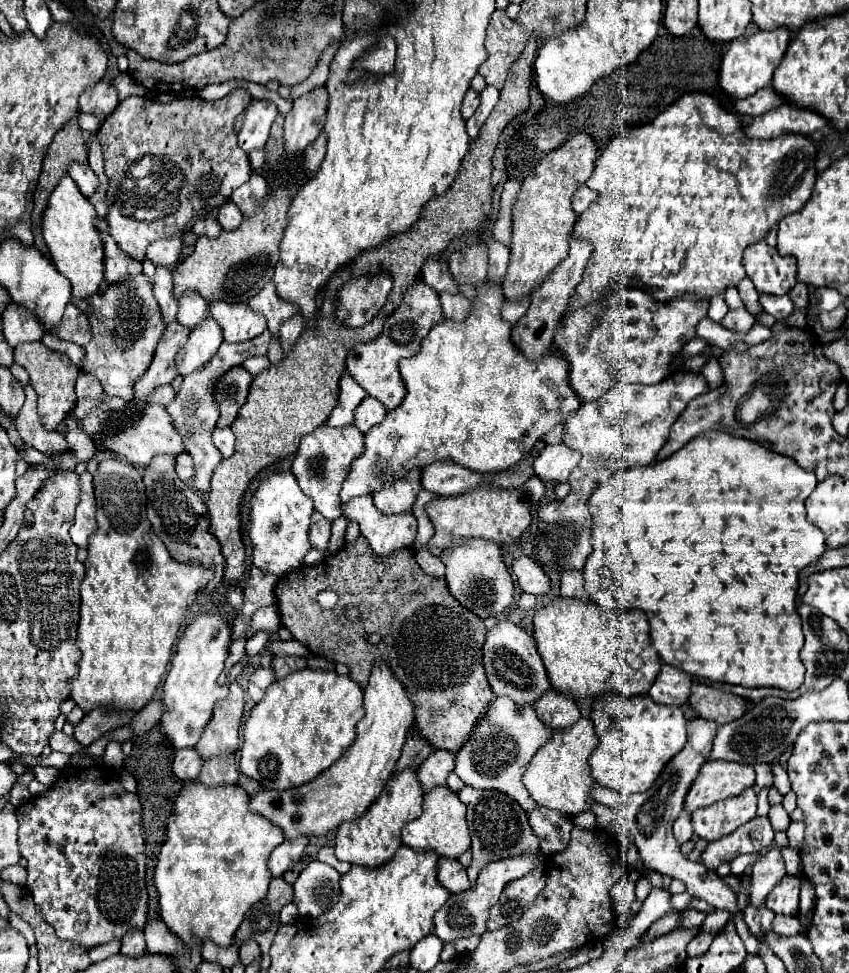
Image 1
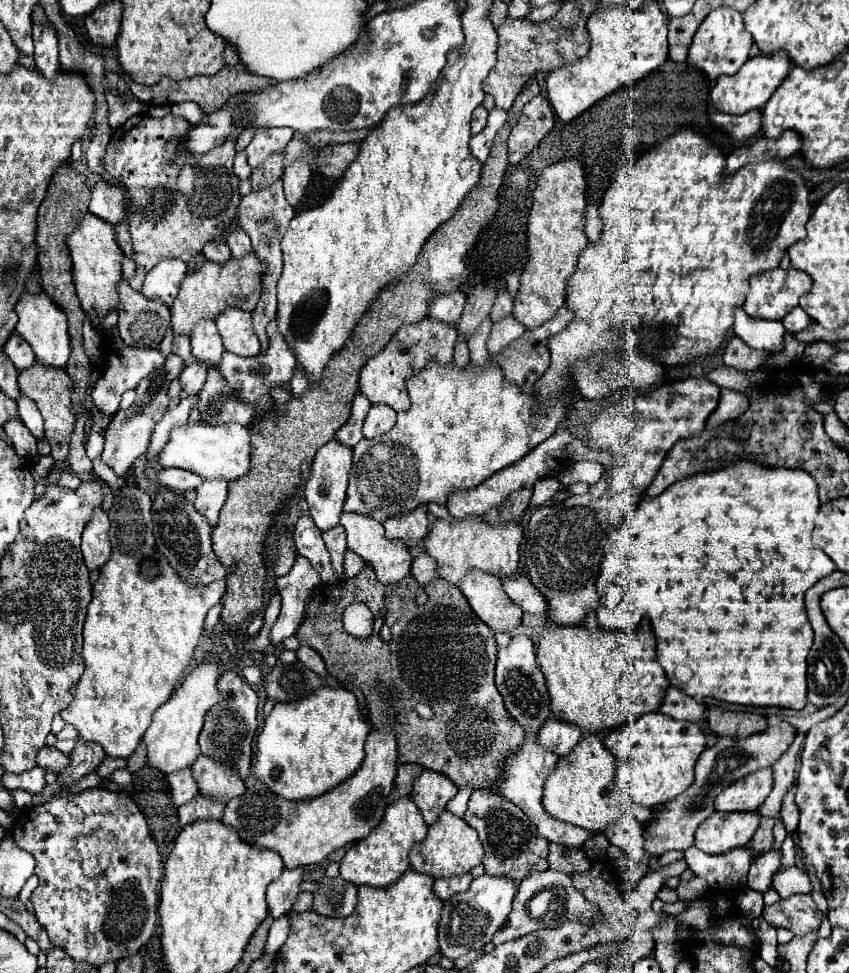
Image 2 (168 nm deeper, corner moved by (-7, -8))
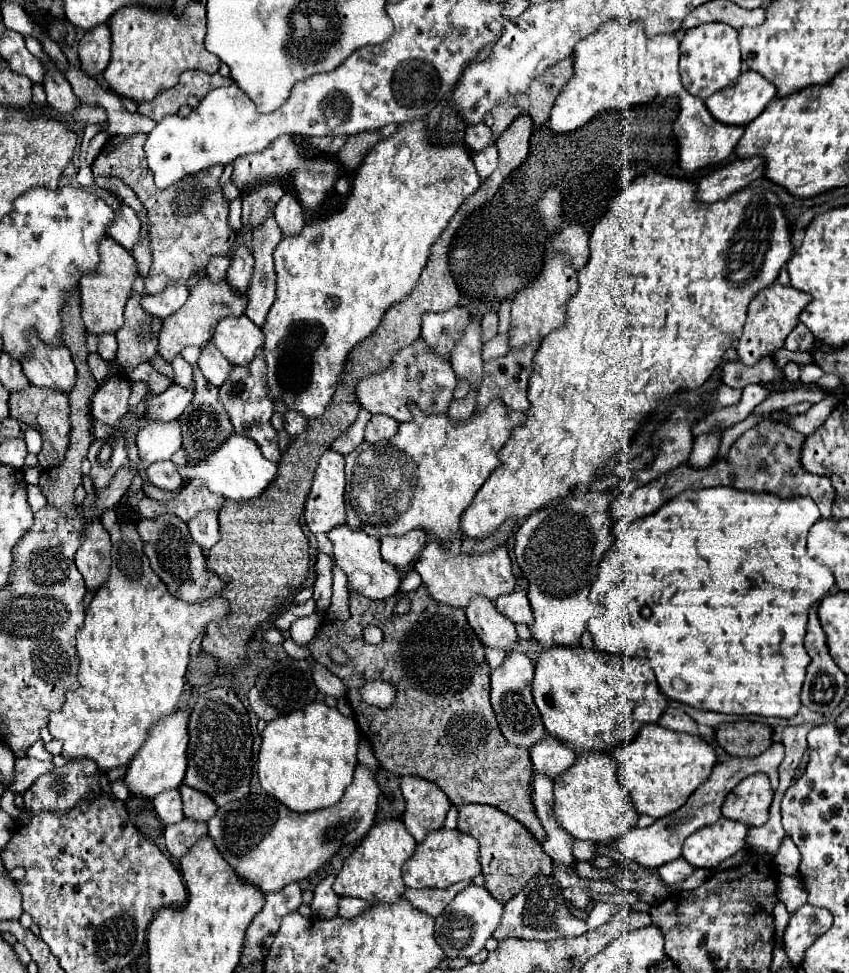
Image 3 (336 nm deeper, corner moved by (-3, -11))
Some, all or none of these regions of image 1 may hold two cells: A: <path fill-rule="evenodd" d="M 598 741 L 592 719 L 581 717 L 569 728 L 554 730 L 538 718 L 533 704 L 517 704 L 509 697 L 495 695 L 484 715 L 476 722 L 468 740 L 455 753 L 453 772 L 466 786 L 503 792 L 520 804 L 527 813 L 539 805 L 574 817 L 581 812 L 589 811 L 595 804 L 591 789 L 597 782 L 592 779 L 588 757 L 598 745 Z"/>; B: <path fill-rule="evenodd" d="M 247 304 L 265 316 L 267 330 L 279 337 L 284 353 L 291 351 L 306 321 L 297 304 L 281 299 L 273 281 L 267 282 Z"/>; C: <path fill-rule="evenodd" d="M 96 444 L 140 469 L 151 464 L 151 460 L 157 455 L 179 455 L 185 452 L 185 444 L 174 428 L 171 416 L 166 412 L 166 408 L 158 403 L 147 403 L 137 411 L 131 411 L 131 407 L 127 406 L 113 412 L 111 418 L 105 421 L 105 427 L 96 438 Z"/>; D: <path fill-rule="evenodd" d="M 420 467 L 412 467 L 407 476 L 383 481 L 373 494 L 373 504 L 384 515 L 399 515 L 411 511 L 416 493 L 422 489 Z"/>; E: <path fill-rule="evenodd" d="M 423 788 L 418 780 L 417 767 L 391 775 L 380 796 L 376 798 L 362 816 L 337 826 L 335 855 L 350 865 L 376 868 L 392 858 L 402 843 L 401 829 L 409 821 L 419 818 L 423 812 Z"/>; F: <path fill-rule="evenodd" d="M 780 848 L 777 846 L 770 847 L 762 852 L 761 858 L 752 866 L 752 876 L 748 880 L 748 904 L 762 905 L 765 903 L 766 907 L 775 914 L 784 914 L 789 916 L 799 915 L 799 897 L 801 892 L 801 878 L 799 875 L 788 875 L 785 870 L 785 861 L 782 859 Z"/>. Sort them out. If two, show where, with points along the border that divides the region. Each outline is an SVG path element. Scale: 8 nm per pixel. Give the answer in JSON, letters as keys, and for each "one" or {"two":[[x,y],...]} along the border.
{"A":{"two":[[551,729],[549,737],[531,758],[522,775],[522,783],[536,804]]},"B":{"two":[[300,313],[294,313],[286,319],[279,326],[277,335]]},"C":"one","D":"one","E":"one","F":{"two":[[786,873],[767,894],[765,902]]}}

